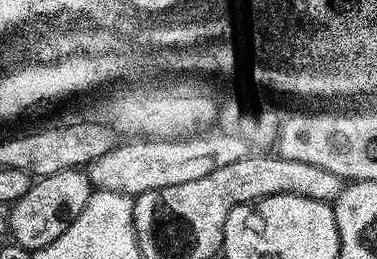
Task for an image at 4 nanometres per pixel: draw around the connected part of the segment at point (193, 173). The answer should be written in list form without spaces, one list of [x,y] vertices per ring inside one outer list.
[[[204,130],[199,134],[188,134],[183,138],[132,138],[129,144],[117,143],[108,153],[101,154],[96,160],[87,165],[88,180],[93,189],[120,192],[129,198],[141,196],[146,190],[162,190],[166,186],[180,186],[182,182],[194,182],[197,178],[204,178],[222,166],[230,166],[230,162],[238,162],[249,155],[250,145],[243,137],[232,132],[212,132]]]

